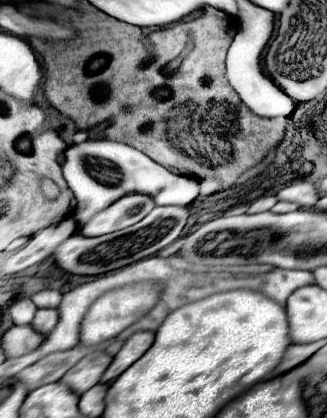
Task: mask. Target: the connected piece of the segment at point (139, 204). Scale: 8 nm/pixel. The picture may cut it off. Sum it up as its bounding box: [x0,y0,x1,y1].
[79,195,155,237]

